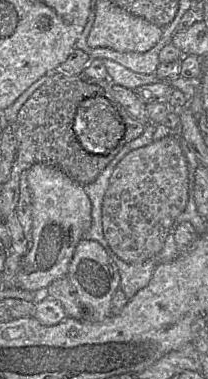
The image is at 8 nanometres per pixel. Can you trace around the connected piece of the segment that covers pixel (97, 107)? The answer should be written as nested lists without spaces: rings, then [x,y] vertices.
[[[96,96],[80,103],[74,132],[87,152],[105,155],[124,137],[125,125],[110,101],[103,96]]]

